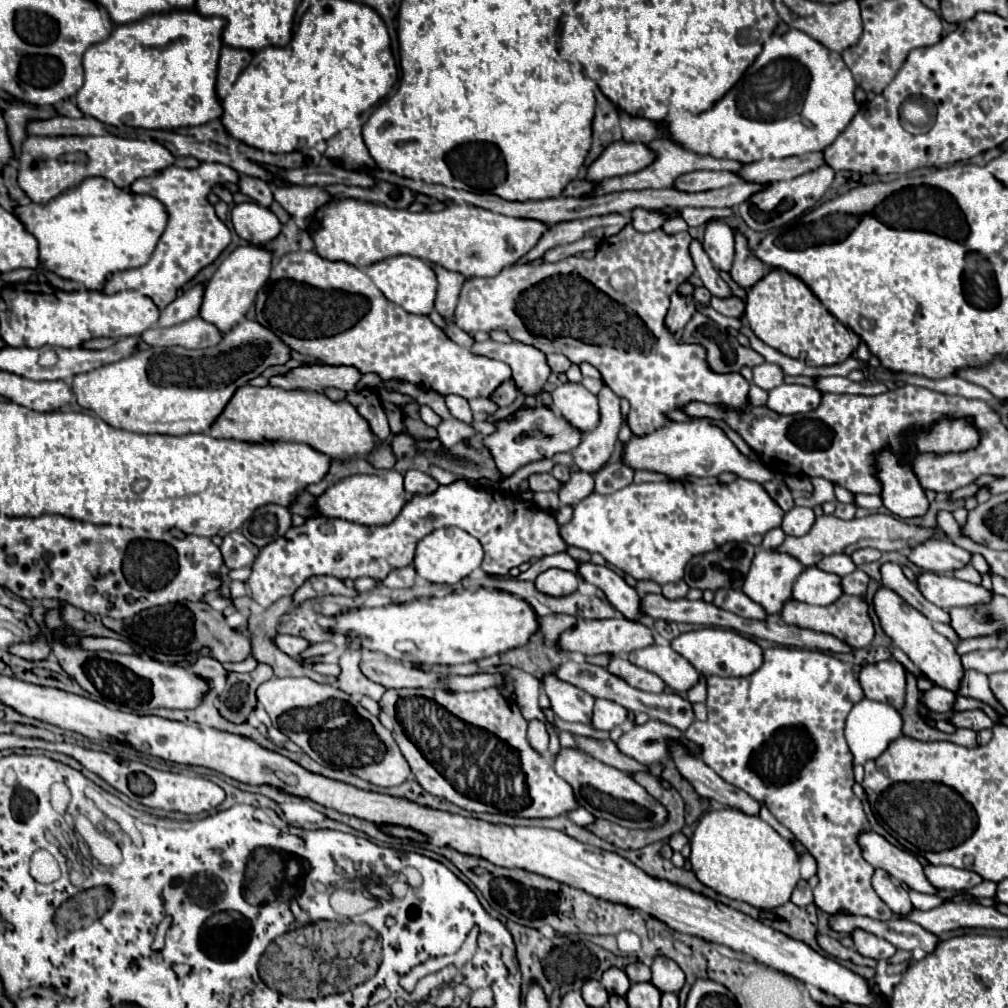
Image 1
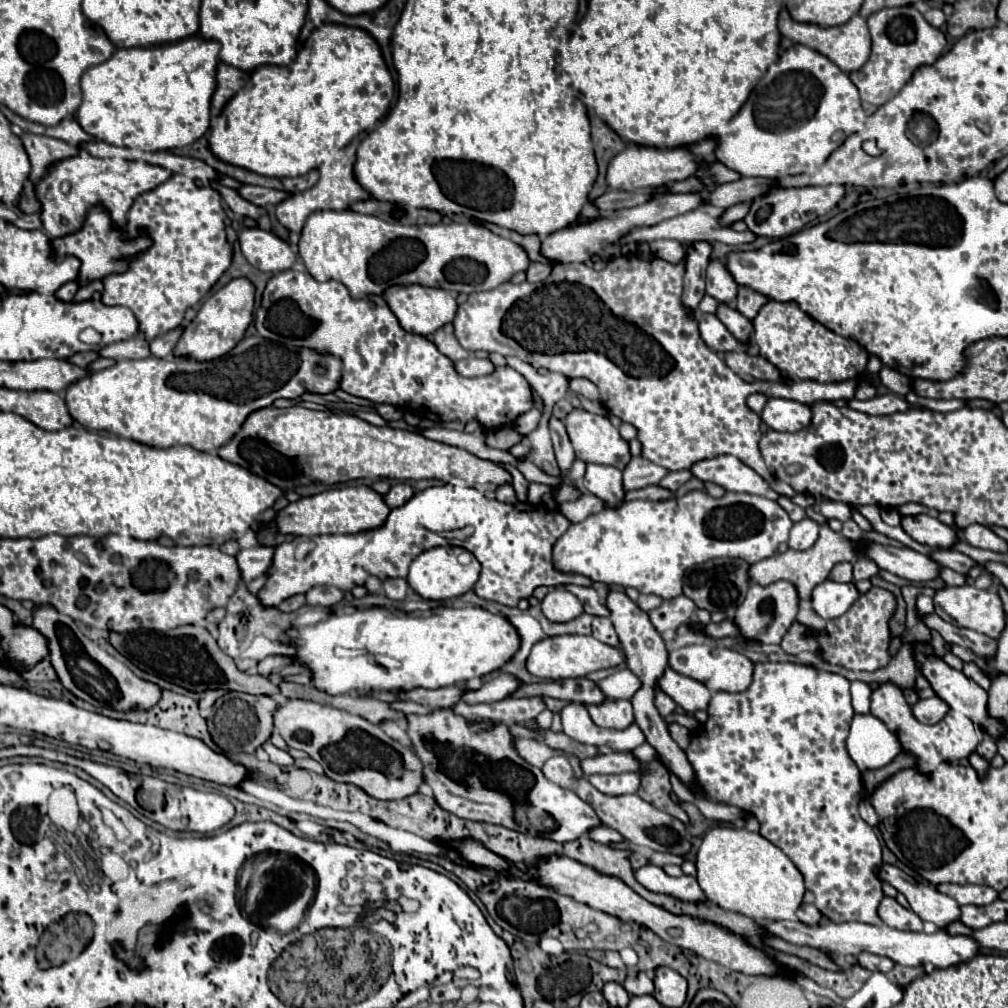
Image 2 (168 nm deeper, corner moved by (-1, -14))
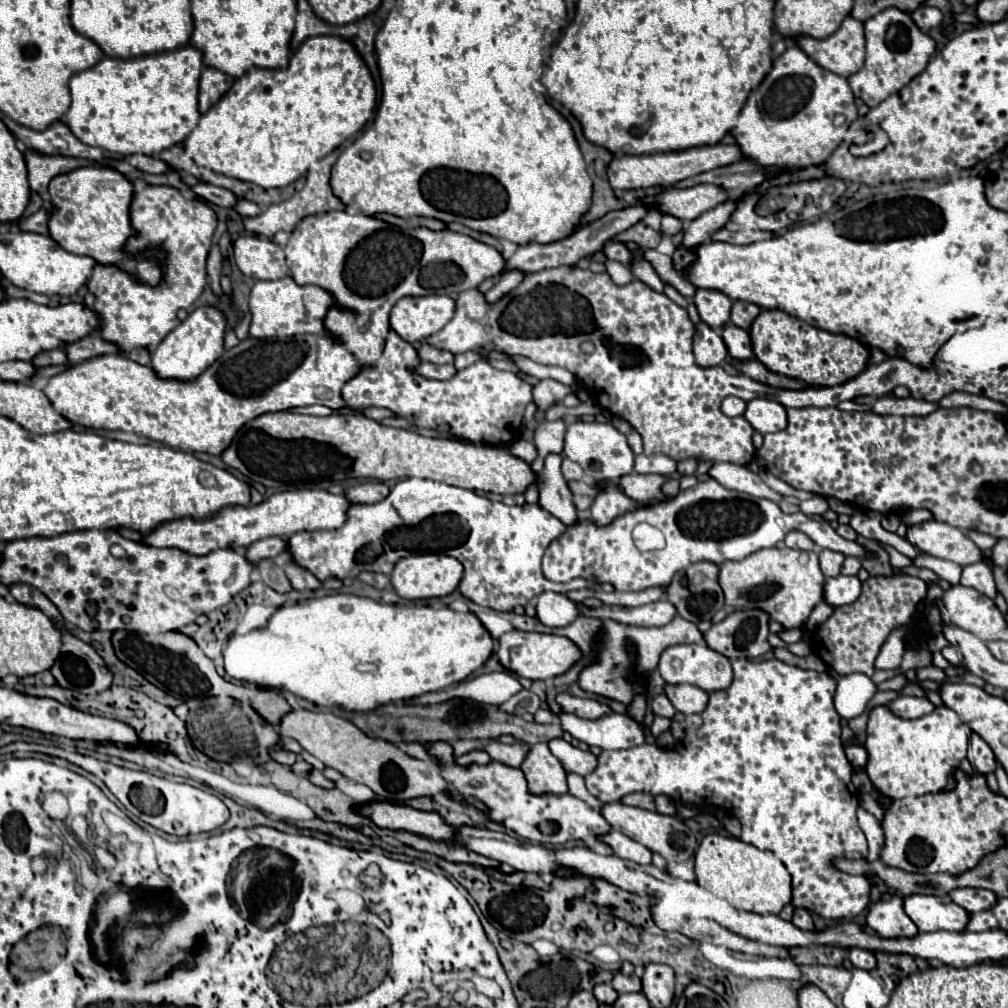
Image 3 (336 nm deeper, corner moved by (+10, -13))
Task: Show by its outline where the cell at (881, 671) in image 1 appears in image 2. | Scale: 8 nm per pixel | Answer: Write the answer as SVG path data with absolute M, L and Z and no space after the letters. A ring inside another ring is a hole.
M881 684L879 688L873 690L873 696L871 696L871 714L875 718L879 718L893 734L897 734L897 740L901 742L901 748L903 752L915 756L917 760L917 766L915 770L929 776L933 774L933 770L937 770L937 766L941 764L957 764L959 760L963 758L969 758L977 744L983 740L983 730L979 726L975 726L967 716L959 714L959 712L953 712L949 710L947 716L929 726L929 724L921 724L913 714L911 714L911 706L905 702L903 698L903 692L895 686L895 684Z

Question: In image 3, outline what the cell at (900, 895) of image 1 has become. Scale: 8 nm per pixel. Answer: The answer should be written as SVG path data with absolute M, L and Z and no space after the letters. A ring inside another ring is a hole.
M892 895L890 901L878 901L870 905L866 915L866 925L878 931L882 937L914 937L918 927L902 909L902 899Z

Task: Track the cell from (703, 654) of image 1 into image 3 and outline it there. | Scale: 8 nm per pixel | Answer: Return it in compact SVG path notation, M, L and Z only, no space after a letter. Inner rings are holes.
M672 645L672 647L668 647L660 657L658 673L662 675L662 679L666 683L672 683L672 685L690 683L708 693L728 689L732 683L732 677L734 677L728 657L724 657L722 653L718 653L706 645Z

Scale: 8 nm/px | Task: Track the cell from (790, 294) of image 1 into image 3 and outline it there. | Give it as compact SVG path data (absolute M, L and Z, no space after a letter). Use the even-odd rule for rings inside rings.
M764 309L750 327L752 351L770 371L800 379L812 387L834 387L856 377L868 365L868 347L846 335L834 335L808 325L780 309Z

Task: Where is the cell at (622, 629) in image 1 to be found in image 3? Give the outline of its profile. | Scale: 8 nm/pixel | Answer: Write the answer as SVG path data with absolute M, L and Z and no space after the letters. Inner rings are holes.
M512 631L498 639L498 657L500 663L514 675L526 677L526 679L554 679L562 673L566 673L576 661L582 659L582 651L574 641L560 635L546 635L546 633L524 633L524 631Z

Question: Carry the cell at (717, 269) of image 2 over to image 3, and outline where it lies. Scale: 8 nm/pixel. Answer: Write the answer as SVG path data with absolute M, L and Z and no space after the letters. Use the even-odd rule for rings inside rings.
M696 289L694 303L702 321L706 321L712 329L720 329L730 321L732 299L716 289Z

